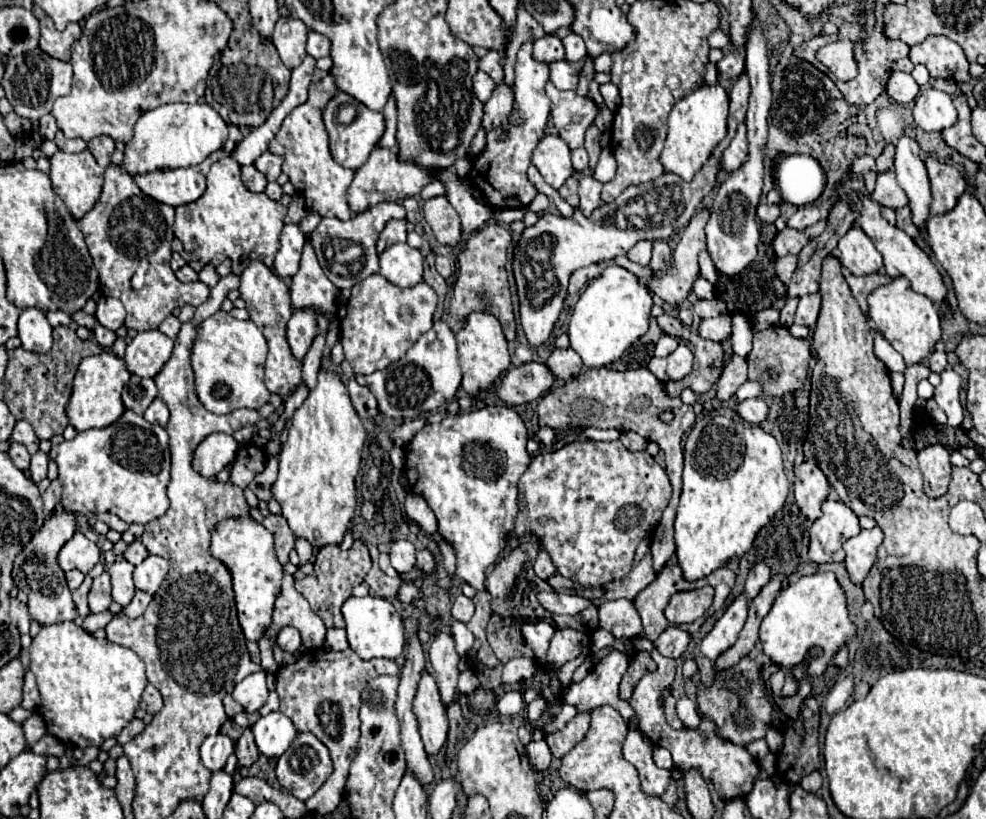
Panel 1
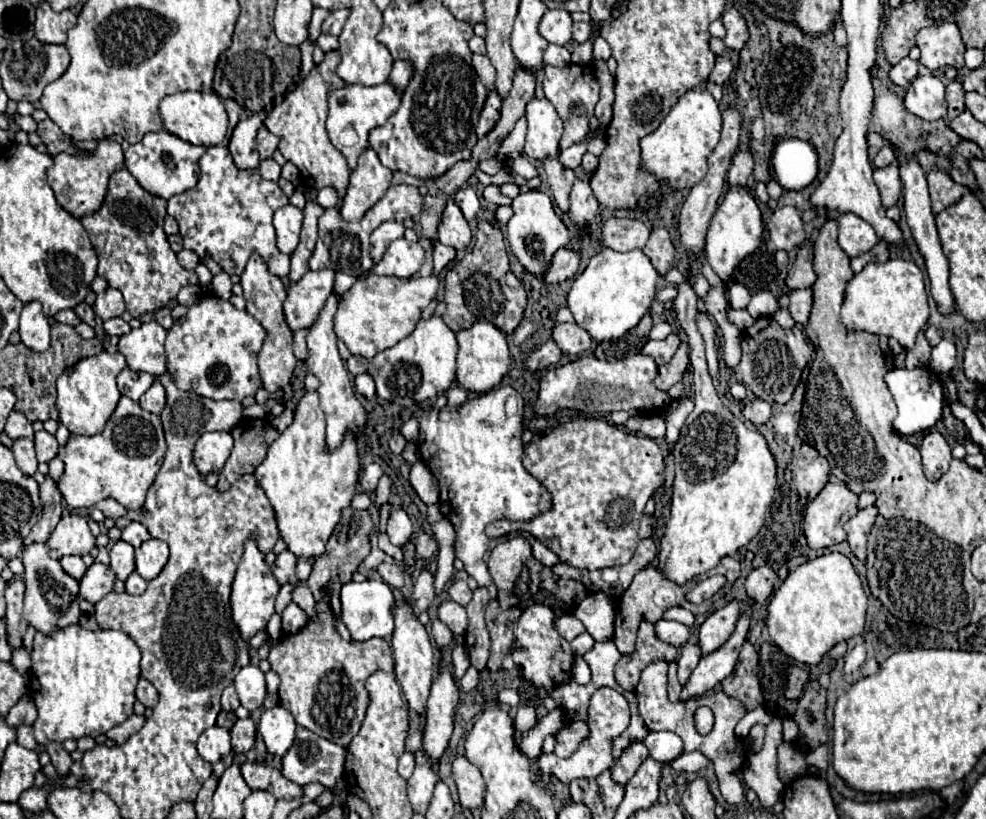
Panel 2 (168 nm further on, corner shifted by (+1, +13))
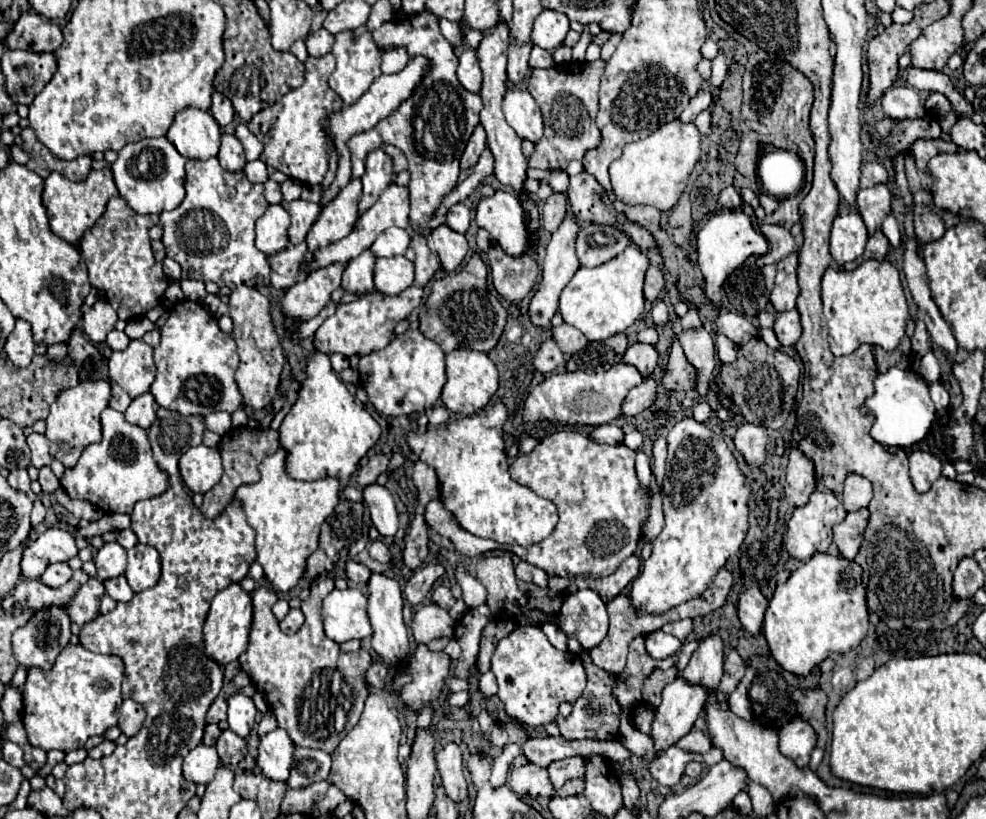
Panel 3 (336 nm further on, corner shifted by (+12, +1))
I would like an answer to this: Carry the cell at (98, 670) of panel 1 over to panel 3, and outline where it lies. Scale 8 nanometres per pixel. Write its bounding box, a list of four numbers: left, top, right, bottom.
[22,644,124,752]

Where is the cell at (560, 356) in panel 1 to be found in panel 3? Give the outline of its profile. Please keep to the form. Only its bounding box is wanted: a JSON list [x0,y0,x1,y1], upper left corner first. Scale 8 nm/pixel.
[552,322,588,356]

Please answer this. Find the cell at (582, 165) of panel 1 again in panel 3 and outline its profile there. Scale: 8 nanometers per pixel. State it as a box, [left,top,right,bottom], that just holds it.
[546,170,568,192]

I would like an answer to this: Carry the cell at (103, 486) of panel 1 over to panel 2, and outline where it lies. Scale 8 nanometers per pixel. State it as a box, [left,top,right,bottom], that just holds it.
[57,396,165,510]

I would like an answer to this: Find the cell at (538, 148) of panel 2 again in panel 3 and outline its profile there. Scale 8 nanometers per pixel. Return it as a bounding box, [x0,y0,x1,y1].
[502,86,542,142]

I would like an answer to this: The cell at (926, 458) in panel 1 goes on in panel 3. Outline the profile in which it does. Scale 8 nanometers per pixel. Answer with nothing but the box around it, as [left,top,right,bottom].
[910,450,942,492]

